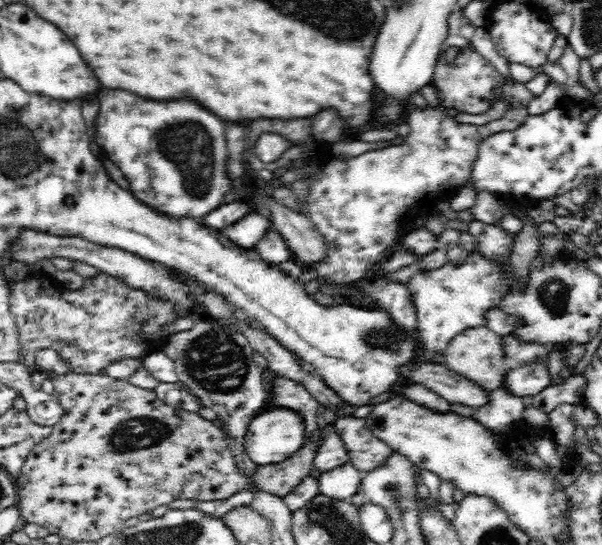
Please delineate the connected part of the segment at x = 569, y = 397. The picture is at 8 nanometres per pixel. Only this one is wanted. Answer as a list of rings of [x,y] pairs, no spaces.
[[[564,376],[562,386],[548,386],[546,390],[532,396],[534,408],[550,414],[560,404],[582,404],[584,390],[586,390],[586,378],[584,376],[578,376],[578,378]]]

